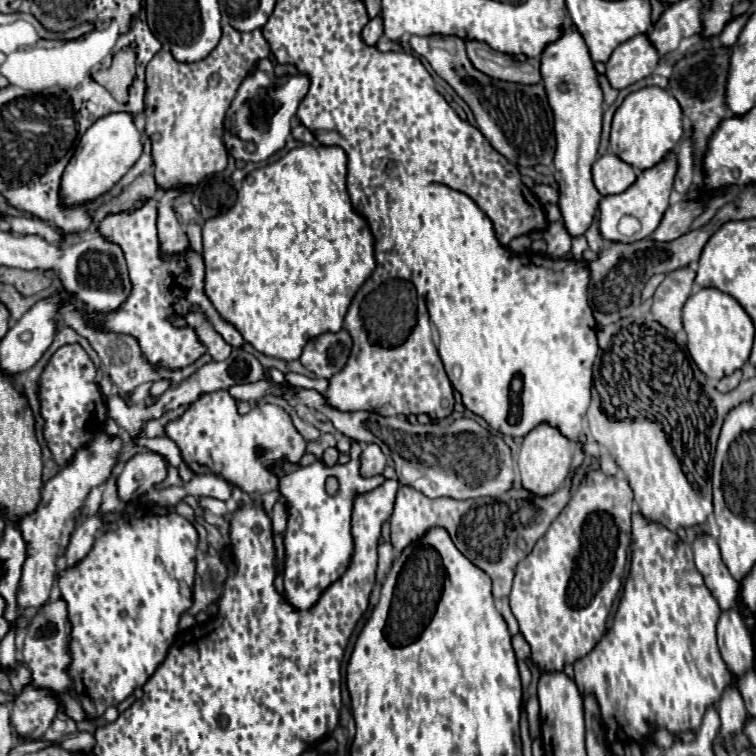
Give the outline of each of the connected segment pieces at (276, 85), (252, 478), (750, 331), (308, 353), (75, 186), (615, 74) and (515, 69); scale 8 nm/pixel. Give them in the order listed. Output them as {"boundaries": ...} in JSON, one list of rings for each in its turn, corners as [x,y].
{"boundaries":[[[[252,70],[240,84],[224,120],[224,144],[228,154],[244,162],[262,162],[276,150],[284,148],[290,136],[290,120],[298,110],[300,100],[310,88],[306,74],[296,76],[270,76],[262,70]]],[[[224,390],[204,394],[192,402],[182,418],[166,426],[166,436],[178,444],[184,462],[194,474],[222,476],[250,496],[278,490],[280,482],[274,466],[282,460],[296,464],[306,450],[302,436],[294,430],[290,416],[282,408],[262,404],[240,416],[234,398]]],[[[702,288],[686,300],[682,308],[682,322],[688,334],[688,352],[706,378],[720,380],[722,376],[742,368],[748,360],[754,340],[754,324],[730,294],[716,288]]],[[[340,330],[336,334],[328,332],[316,336],[314,340],[308,340],[308,344],[302,350],[300,362],[318,378],[330,378],[344,368],[350,348],[352,340],[346,330]]],[[[112,112],[96,120],[80,138],[74,156],[70,158],[64,176],[60,196],[68,206],[76,206],[96,196],[108,192],[140,158],[142,154],[142,134],[134,124],[134,116],[130,112]]],[[[638,34],[620,44],[606,62],[606,78],[612,88],[622,90],[654,72],[660,56],[648,42],[646,34]]],[[[476,40],[466,42],[466,52],[474,68],[478,68],[480,72],[486,72],[486,76],[490,78],[520,82],[520,84],[538,84],[542,80],[540,60],[538,60],[538,66],[536,62],[532,62],[532,70],[528,68],[528,64],[524,64],[524,70],[522,70],[522,66],[518,62],[512,62],[506,54],[498,54],[490,46]]]]}

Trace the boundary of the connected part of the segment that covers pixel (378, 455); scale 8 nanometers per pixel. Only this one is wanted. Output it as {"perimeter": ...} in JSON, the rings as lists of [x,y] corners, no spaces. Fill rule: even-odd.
{"perimeter":[[[368,444],[360,456],[360,476],[362,478],[378,476],[382,474],[384,468],[386,468],[386,456],[376,444]]]}

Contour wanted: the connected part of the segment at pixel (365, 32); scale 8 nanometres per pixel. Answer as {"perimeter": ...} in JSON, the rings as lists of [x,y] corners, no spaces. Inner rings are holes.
{"perimeter":[[[376,16],[362,28],[362,40],[364,40],[364,44],[374,46],[380,36],[382,36],[382,18]]]}

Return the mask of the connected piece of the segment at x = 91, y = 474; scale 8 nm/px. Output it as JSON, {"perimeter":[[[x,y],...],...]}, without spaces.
{"perimeter":[[[104,432],[98,434],[86,448],[80,448],[72,460],[70,466],[66,466],[62,472],[58,472],[54,478],[50,478],[42,488],[42,500],[38,508],[32,514],[22,516],[16,524],[28,544],[28,558],[22,566],[22,580],[18,588],[18,608],[40,608],[46,604],[52,596],[52,584],[56,580],[56,554],[60,552],[60,534],[64,528],[64,522],[84,506],[84,500],[92,486],[102,484],[120,454],[122,442],[120,438],[108,438]]]}

